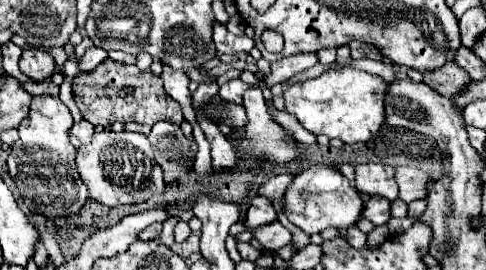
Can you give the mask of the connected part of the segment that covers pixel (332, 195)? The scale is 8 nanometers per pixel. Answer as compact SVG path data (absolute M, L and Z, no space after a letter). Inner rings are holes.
M312 166L300 172L284 196L284 210L288 220L306 234L318 234L320 230L330 226L338 230L352 226L360 218L362 204L362 198L350 186L348 178L332 166Z

